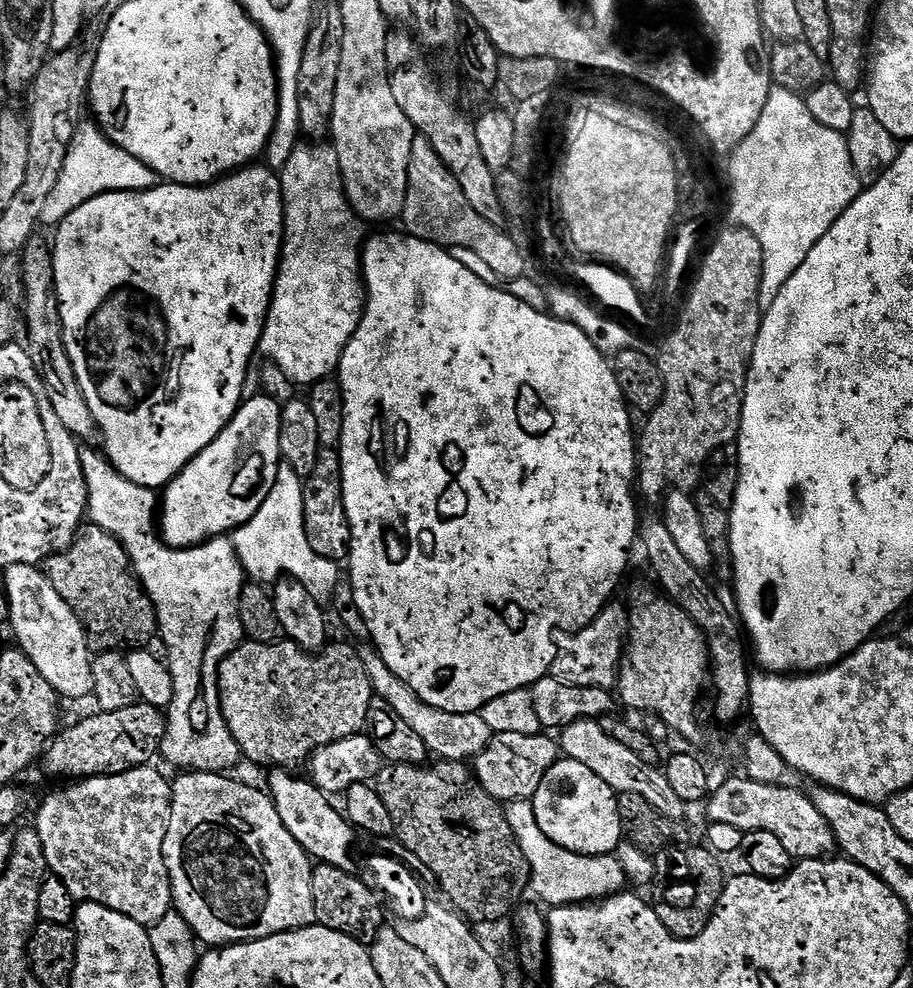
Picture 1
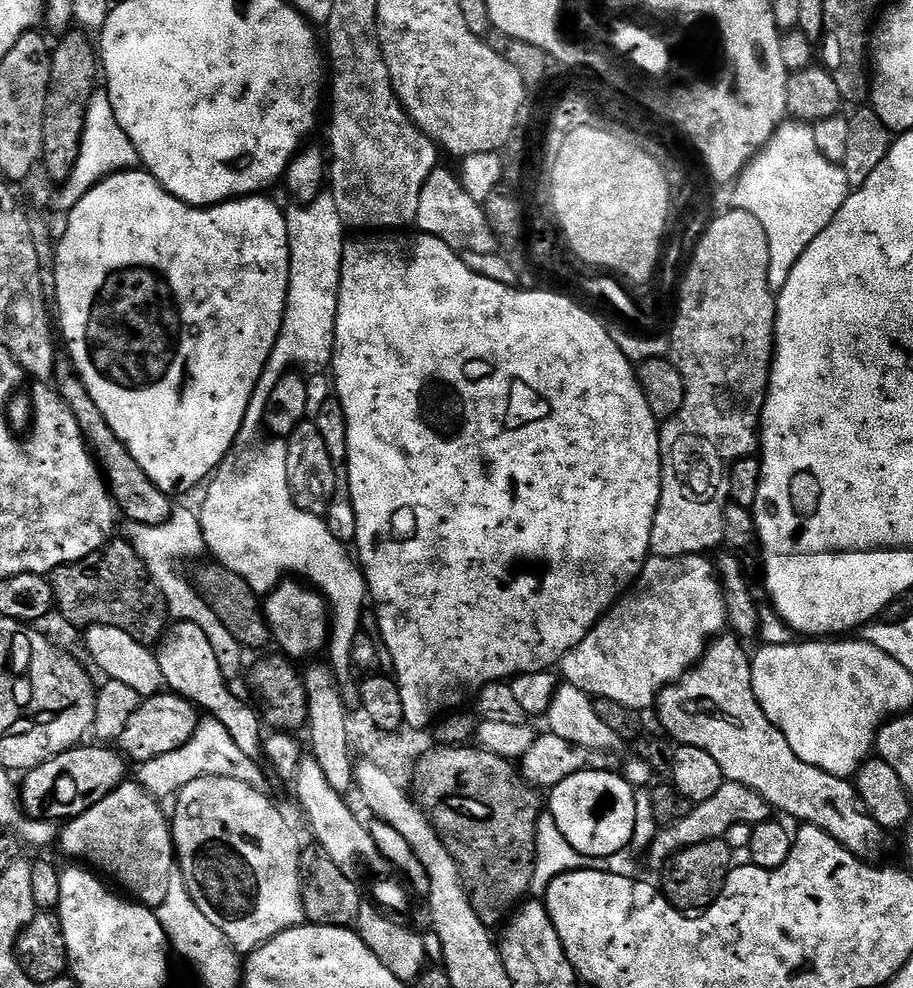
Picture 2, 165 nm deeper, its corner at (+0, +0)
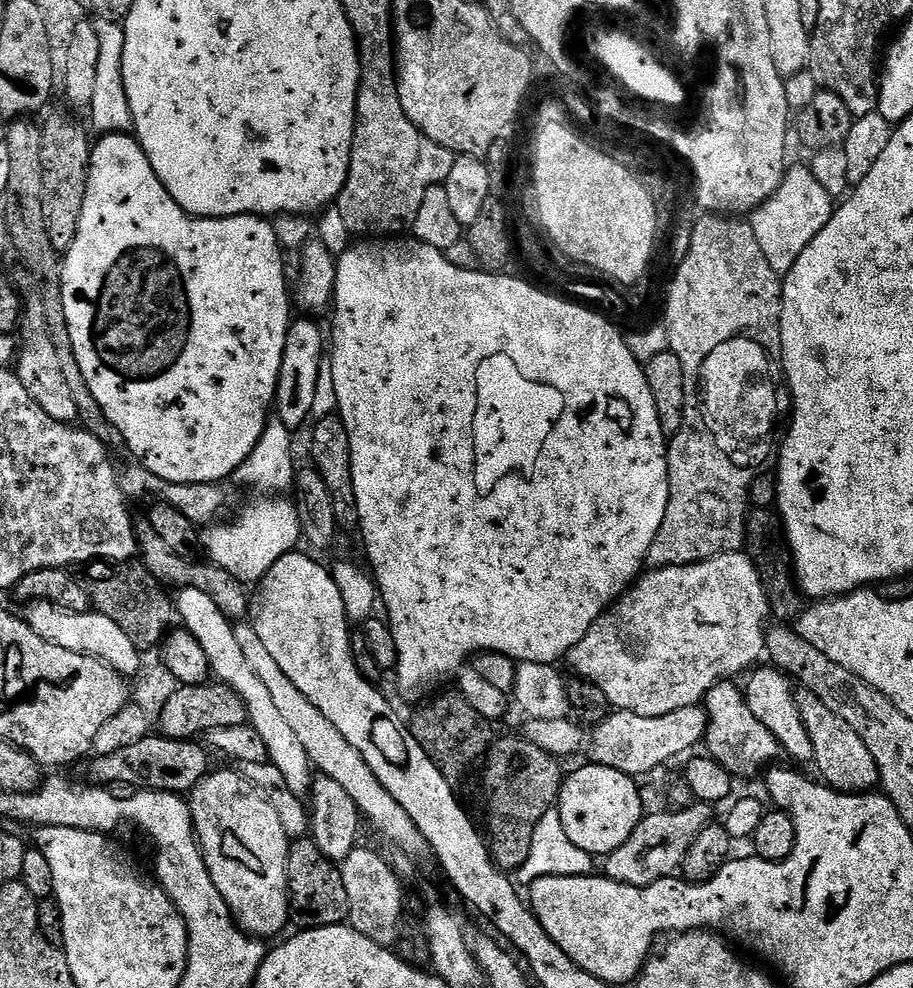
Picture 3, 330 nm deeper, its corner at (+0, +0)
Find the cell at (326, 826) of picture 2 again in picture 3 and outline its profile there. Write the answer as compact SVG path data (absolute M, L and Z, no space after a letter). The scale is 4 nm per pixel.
M181 587L177 592L180 593L175 593L174 596L175 615L184 623L181 625L194 634L194 638L198 638L202 650L206 653L211 675L219 683L230 686L238 694L238 698L246 702L248 723L254 730L258 730L258 738L262 738L266 746L268 763L282 770L282 778L286 778L286 786L290 786L294 794L302 798L307 797L311 793L314 779L312 760L306 754L306 746L302 746L300 739L294 735L293 728L286 723L284 715L277 709L266 682L262 682L262 678L254 674L246 654L242 654L242 646L238 646L233 621L225 616L222 610L218 610L218 606L214 606L214 601L206 598L202 590Z

